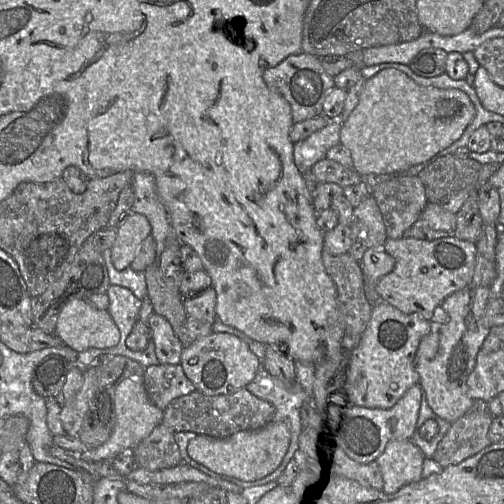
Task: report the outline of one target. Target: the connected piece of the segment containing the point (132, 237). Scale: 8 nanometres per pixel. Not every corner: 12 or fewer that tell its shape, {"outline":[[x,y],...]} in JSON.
{"outline":[[130,212],[110,249],[117,270],[131,265],[151,229]]}

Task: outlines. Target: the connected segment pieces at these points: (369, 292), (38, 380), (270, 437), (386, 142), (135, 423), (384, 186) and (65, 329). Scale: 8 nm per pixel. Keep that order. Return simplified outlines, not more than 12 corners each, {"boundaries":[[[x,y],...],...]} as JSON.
{"boundaries":[[[368,248],[361,268],[367,300],[380,301],[376,285],[395,259],[383,248]],[[59,354],[35,367],[37,394],[58,400],[75,365]],[[284,422],[226,438],[197,435],[187,454],[212,472],[250,482],[277,469]],[[397,69],[365,81],[340,143],[361,176],[404,172],[457,141],[459,89]],[[140,377],[123,379],[114,395],[109,439],[81,453],[110,462],[133,451],[162,422]],[[418,176],[370,190],[386,234],[403,236],[428,202]],[[85,298],[61,307],[55,335],[76,352],[120,338],[108,310]]]}

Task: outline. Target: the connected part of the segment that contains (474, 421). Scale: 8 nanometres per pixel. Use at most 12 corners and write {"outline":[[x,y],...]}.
{"outline":[[468,412],[439,442],[434,460],[456,465],[491,444],[493,416]]}

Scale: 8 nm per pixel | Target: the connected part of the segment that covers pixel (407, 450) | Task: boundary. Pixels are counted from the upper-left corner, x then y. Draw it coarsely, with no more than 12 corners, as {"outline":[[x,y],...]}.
{"outline":[[390,440],[375,460],[382,491],[421,480],[424,453],[411,440]]}

